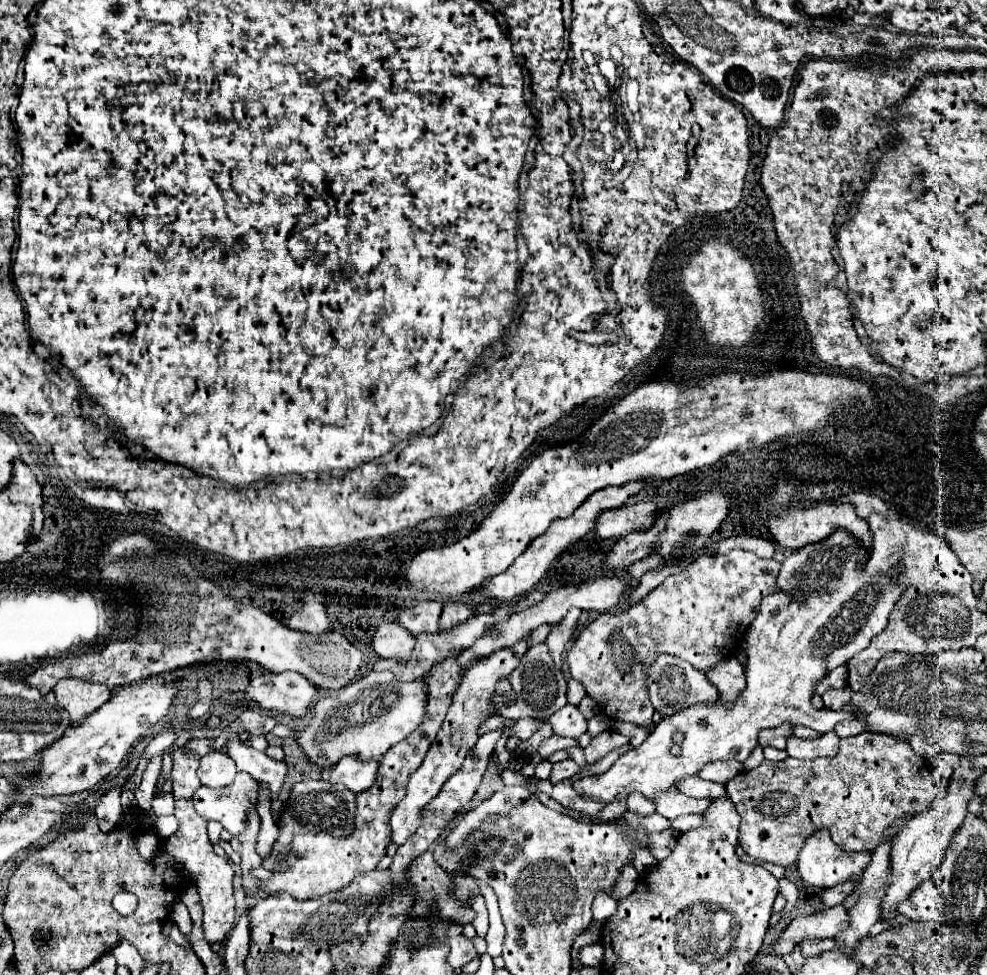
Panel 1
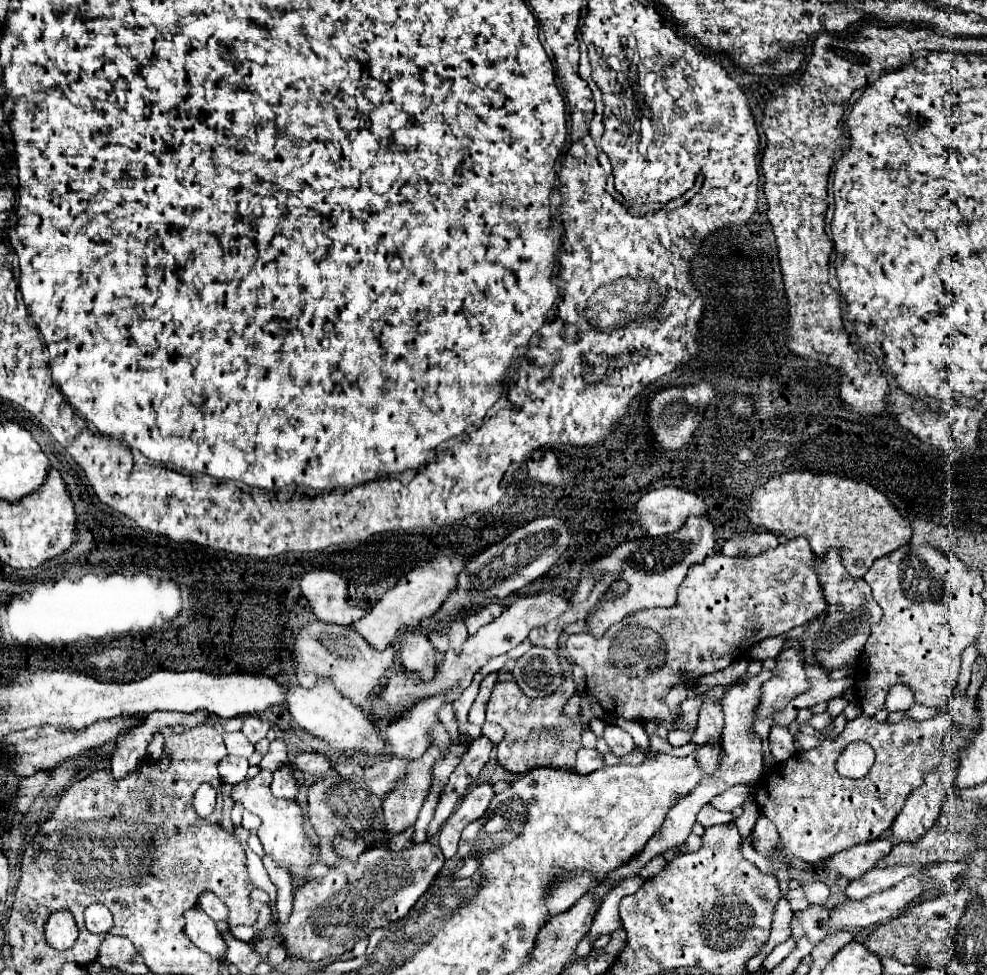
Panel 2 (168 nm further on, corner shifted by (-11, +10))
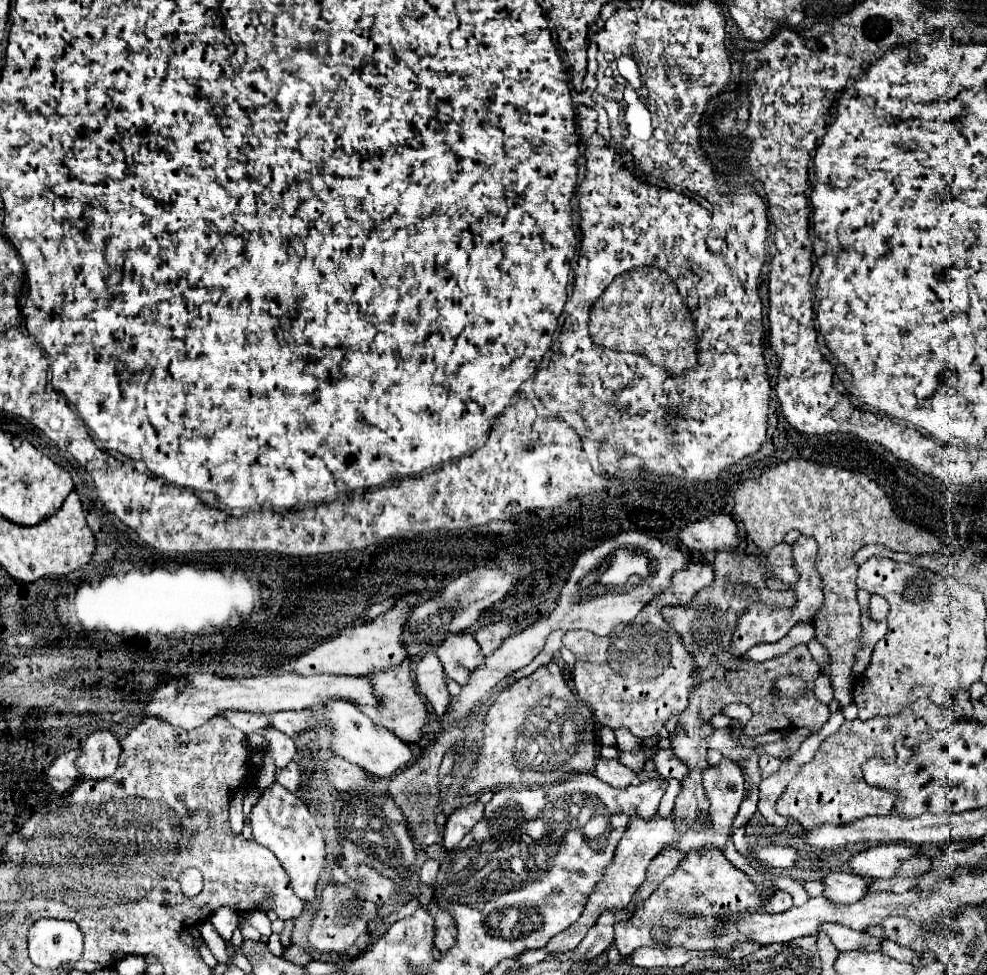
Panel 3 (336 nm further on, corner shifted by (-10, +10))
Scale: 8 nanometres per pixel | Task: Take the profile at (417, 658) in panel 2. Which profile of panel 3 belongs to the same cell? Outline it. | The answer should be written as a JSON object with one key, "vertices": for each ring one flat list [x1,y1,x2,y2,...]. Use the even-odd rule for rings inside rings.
{"vertices":[[434,651,424,653,416,661,414,673,416,673,418,689,426,697,426,701,430,703,434,713,444,715,446,707,450,703,450,695,448,695,446,683,444,683,444,669,442,669,436,653]]}

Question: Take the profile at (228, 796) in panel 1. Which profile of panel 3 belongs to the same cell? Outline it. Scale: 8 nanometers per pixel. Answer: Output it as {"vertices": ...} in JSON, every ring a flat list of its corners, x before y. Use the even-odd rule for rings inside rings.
{"vertices":[[274,781,260,793,256,805,252,807,252,833,256,843,268,847,278,857,290,877,294,893,302,901,314,901,316,883,326,867,326,845,322,831,310,815,306,803]]}

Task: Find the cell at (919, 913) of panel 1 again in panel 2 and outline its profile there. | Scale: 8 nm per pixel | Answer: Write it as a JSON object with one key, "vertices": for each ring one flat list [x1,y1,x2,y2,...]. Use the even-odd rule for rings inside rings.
{"vertices":[[895,865,895,867,885,867,885,869,879,869,879,867,869,869,859,879,849,881,845,895,851,901,861,901,861,899,865,899,869,895,881,893,883,889,889,889,889,887,897,885,903,877,909,877,913,873,919,873,919,869,921,869,919,865,911,865,911,867]]}

